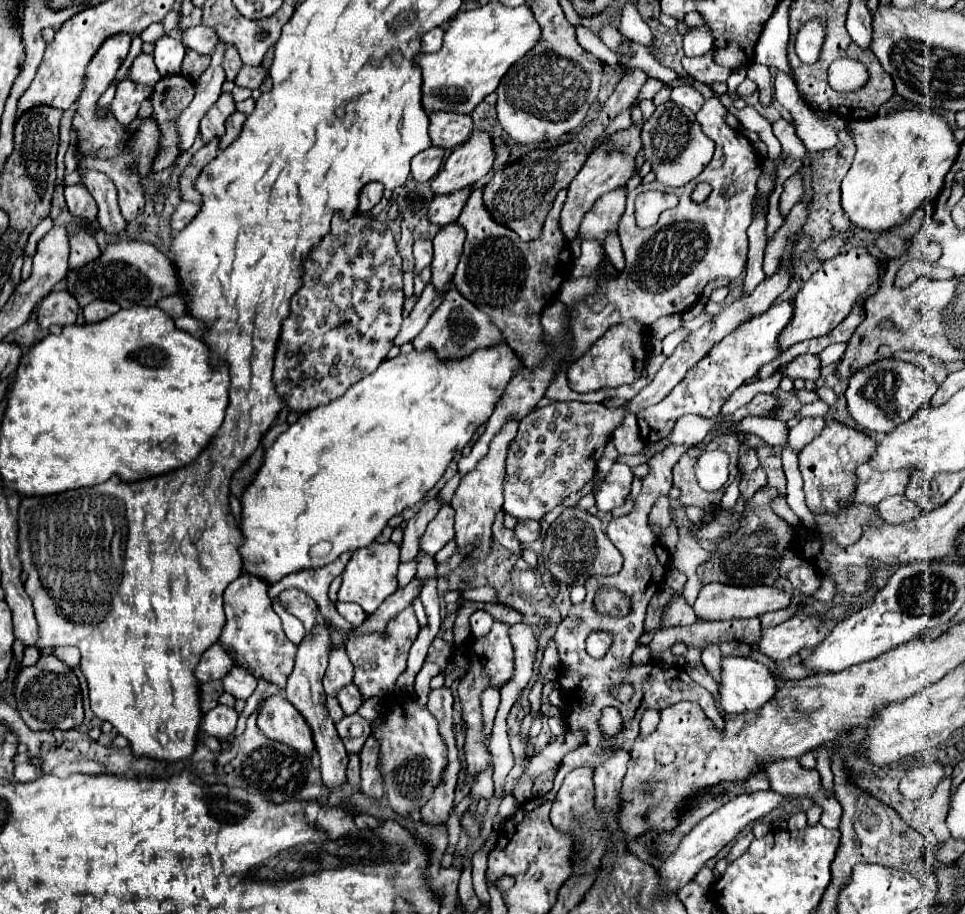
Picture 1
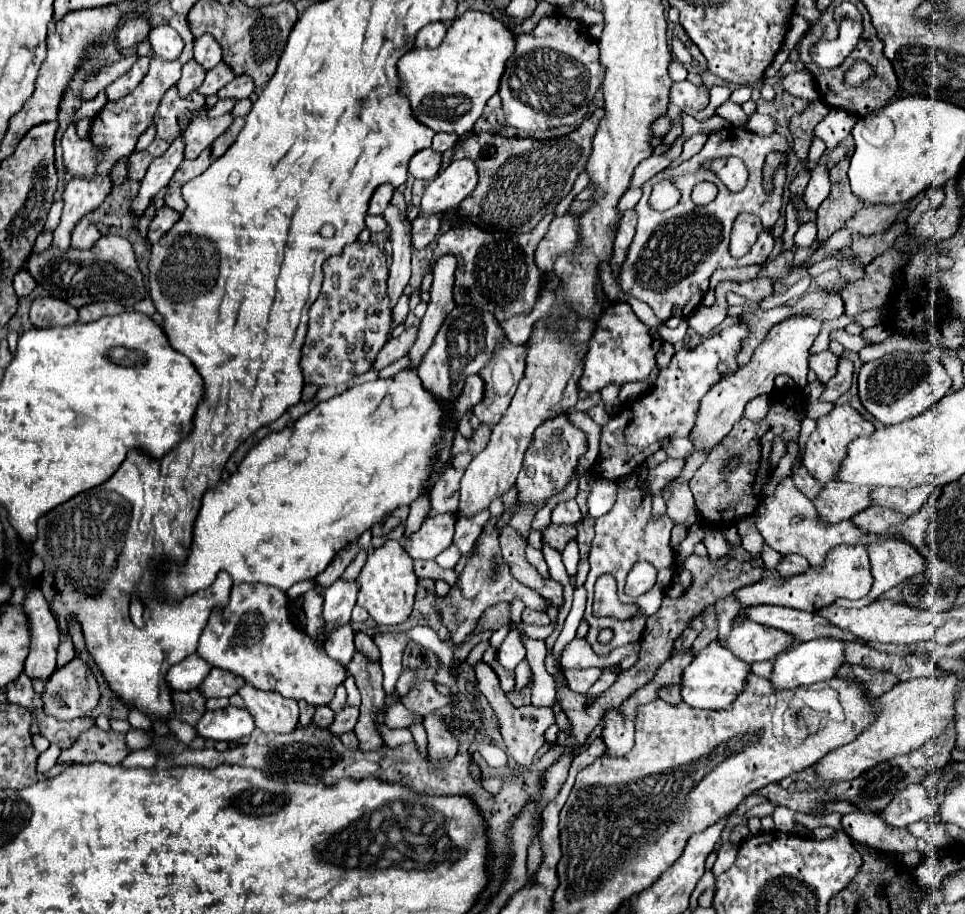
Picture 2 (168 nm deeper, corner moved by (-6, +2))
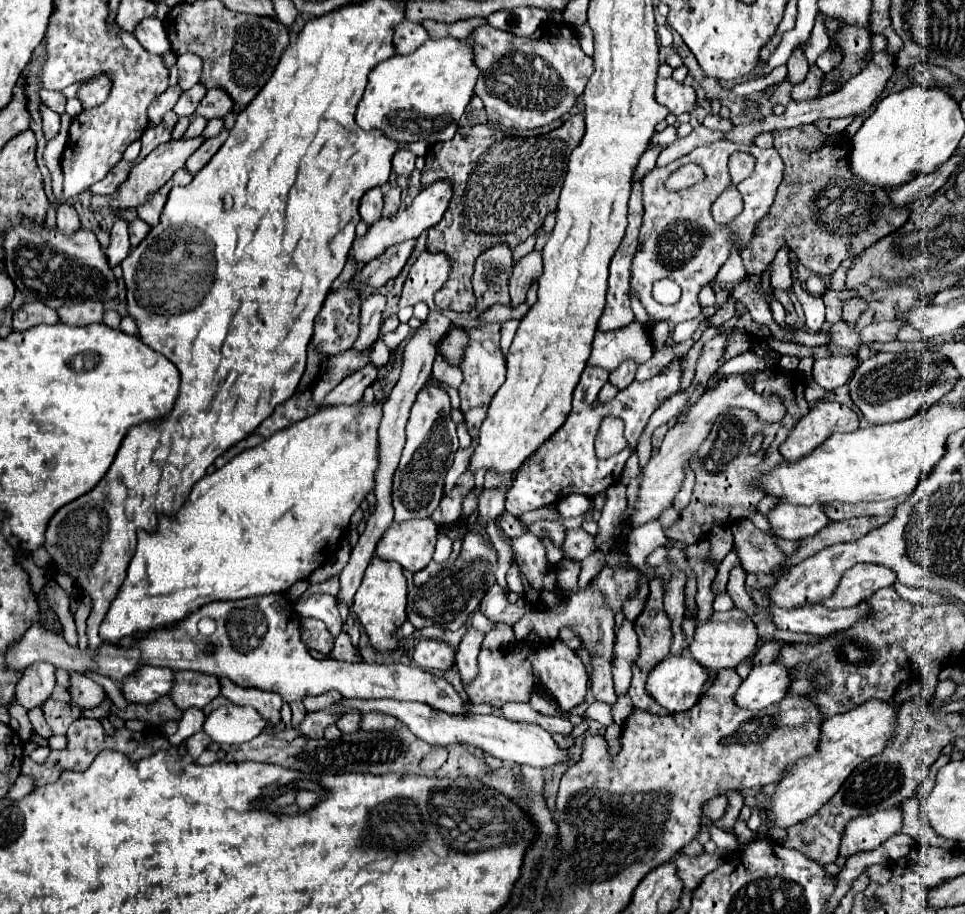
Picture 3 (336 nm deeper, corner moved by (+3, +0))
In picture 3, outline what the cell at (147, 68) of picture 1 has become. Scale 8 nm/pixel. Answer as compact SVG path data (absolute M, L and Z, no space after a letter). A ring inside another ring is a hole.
M98 76L90 82L86 82L84 86L80 86L76 98L82 102L82 108L84 110L90 110L98 104L102 104L110 94L110 78L106 76Z

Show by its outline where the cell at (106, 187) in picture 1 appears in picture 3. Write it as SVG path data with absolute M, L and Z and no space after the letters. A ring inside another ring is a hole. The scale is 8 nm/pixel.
M40 104L40 116L42 116L42 132L44 132L44 136L48 140L54 138L58 134L58 128L60 128L60 116L54 110L50 110L48 106L44 106L44 104Z

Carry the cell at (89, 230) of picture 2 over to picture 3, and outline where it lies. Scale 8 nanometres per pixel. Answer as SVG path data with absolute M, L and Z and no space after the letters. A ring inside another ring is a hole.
M62 202L56 210L56 226L64 234L74 234L74 230L80 228L78 214L70 202Z

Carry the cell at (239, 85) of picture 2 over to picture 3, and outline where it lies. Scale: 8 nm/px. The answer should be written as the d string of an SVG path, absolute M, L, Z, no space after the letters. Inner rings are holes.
M208 90L206 96L202 98L202 102L196 108L196 114L212 120L212 118L224 118L230 110L232 110L234 102L230 100L230 96L226 96L226 92L222 90Z

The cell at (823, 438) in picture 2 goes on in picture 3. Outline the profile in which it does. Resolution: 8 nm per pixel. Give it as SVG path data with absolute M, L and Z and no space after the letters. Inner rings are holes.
M818 400L810 412L800 418L794 432L780 444L780 454L786 460L802 458L820 446L834 432L852 432L858 428L858 416L854 410L840 402Z

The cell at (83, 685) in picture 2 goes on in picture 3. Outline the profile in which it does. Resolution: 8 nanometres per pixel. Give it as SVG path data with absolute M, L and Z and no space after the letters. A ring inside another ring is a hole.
M72 674L72 688L70 688L70 704L78 706L80 710L96 708L104 700L104 690L100 684L90 680L82 674Z

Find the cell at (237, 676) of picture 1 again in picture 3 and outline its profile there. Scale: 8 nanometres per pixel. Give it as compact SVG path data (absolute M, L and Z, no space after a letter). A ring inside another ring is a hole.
M190 670L174 672L174 686L170 690L170 698L176 708L204 708L210 700L220 694L220 684L216 676L198 674Z

